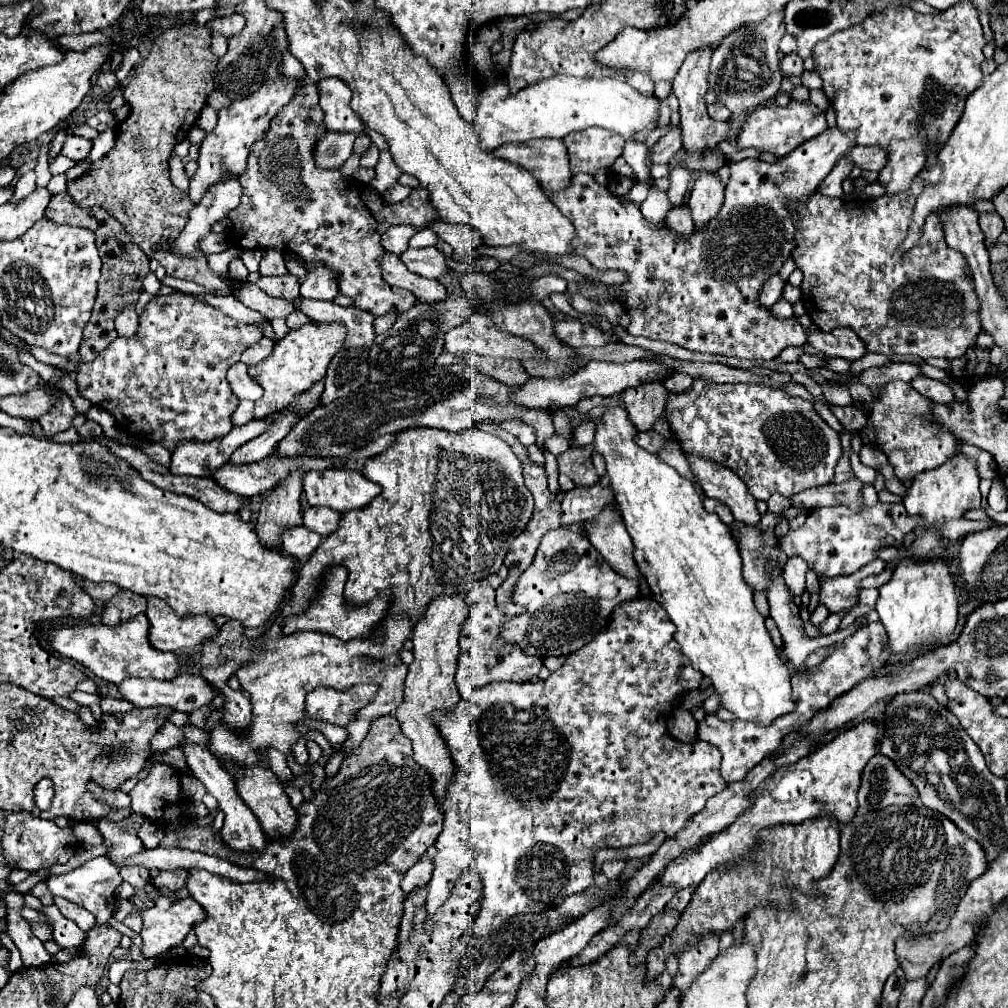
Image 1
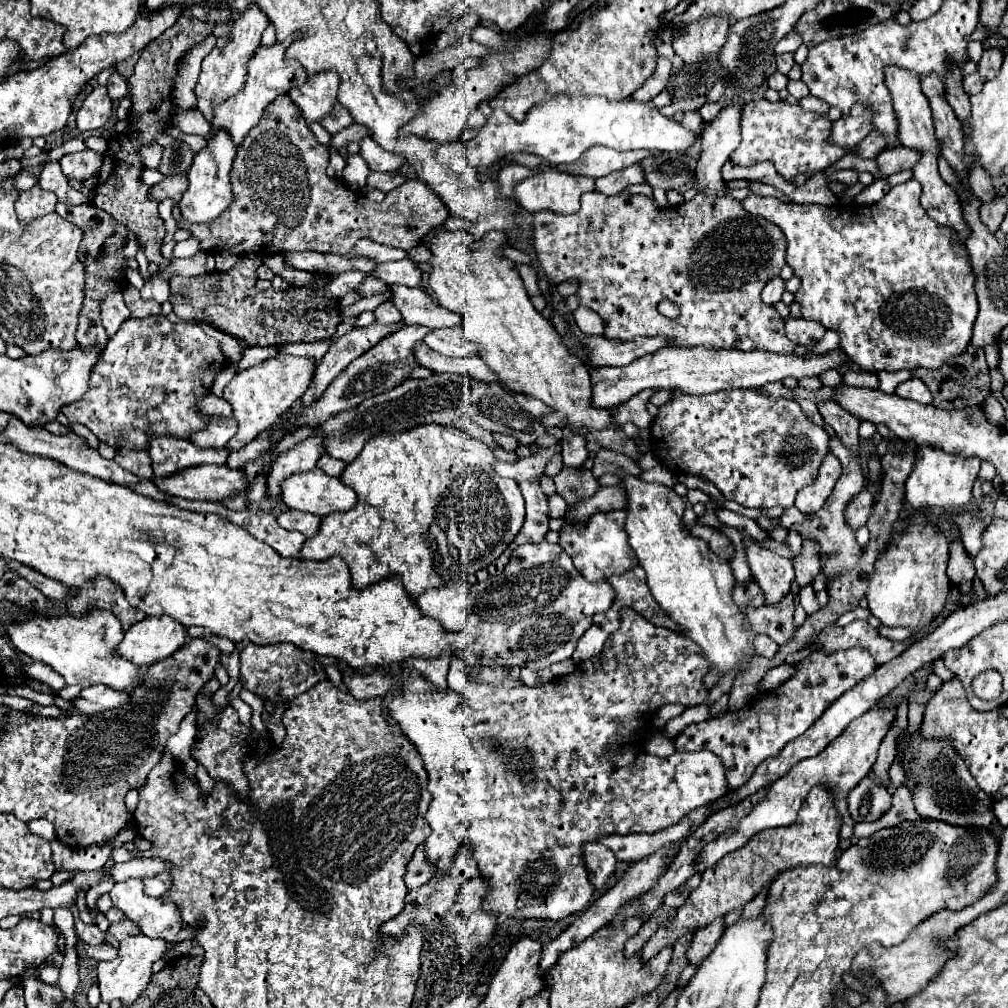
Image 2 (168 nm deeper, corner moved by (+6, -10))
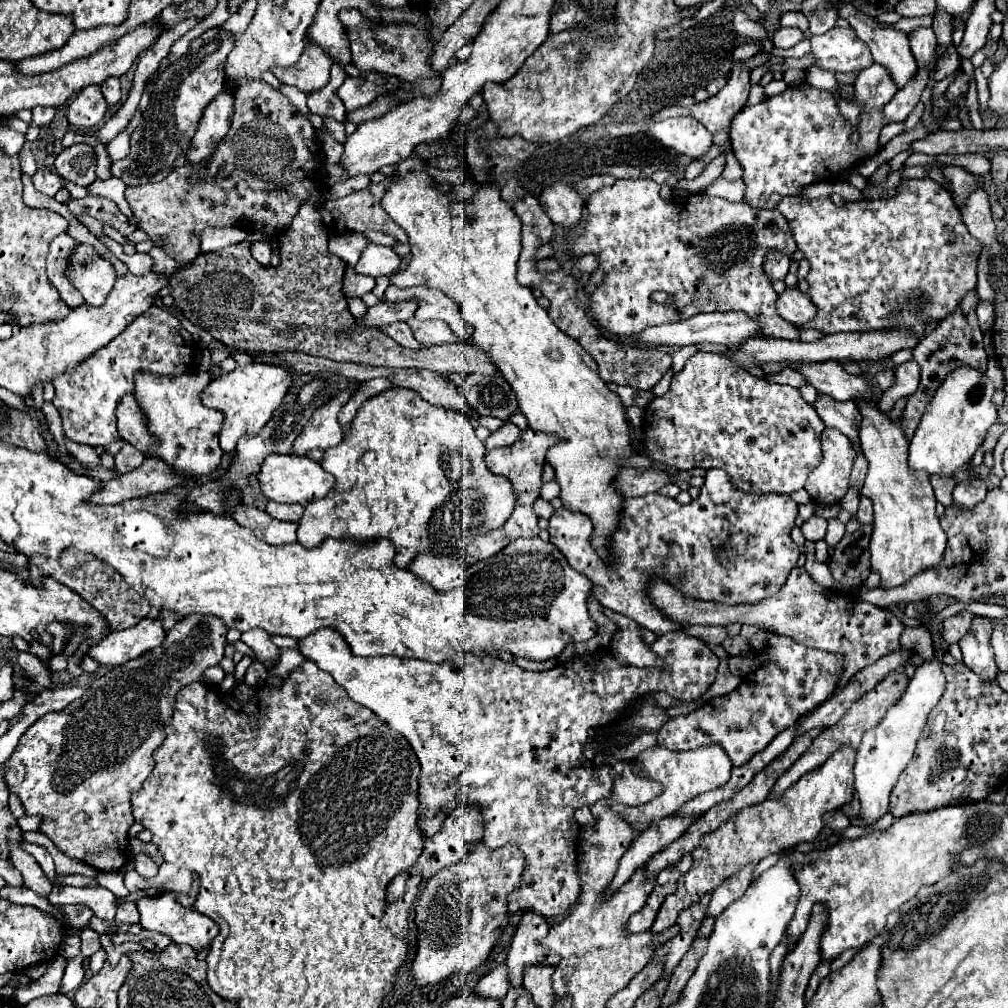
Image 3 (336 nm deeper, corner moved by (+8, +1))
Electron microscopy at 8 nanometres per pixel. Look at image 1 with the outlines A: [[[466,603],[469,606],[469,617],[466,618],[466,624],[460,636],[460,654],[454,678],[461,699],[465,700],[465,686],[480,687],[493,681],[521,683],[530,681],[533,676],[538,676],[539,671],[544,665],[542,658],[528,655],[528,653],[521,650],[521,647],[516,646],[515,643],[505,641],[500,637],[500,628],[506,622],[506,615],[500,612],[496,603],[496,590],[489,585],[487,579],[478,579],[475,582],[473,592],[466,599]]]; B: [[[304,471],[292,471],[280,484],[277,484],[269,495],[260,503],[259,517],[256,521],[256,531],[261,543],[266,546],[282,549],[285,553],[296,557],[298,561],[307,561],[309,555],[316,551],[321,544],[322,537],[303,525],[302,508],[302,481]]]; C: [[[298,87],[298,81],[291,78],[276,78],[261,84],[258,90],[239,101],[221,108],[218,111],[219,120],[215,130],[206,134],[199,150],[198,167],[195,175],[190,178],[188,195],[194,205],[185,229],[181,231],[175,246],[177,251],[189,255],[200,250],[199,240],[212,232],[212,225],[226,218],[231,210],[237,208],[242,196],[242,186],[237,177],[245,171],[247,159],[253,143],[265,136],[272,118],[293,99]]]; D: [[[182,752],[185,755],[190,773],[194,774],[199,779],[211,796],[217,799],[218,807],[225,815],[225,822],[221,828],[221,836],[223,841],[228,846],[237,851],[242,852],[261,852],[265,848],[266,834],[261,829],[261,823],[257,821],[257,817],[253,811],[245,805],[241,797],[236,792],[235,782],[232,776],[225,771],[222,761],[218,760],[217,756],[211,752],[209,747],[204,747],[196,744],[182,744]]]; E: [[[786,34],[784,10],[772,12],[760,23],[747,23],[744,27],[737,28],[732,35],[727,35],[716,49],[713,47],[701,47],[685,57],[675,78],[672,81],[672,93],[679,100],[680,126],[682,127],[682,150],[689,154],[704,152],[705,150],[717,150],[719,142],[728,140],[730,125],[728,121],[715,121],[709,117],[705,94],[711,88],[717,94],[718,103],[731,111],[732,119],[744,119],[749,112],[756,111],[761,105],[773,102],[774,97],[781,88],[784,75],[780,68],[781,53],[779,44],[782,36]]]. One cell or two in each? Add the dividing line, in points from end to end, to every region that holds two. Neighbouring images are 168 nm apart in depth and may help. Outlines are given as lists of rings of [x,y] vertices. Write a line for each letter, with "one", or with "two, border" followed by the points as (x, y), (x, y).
A: one
B: two, border (302, 525), (287, 527), (279, 535), (282, 548)
C: two, border (236, 178), (228, 177), (213, 183), (194, 205)
D: one
E: two, border (714, 49), (711, 52), (708, 68), (707, 81), (709, 88)

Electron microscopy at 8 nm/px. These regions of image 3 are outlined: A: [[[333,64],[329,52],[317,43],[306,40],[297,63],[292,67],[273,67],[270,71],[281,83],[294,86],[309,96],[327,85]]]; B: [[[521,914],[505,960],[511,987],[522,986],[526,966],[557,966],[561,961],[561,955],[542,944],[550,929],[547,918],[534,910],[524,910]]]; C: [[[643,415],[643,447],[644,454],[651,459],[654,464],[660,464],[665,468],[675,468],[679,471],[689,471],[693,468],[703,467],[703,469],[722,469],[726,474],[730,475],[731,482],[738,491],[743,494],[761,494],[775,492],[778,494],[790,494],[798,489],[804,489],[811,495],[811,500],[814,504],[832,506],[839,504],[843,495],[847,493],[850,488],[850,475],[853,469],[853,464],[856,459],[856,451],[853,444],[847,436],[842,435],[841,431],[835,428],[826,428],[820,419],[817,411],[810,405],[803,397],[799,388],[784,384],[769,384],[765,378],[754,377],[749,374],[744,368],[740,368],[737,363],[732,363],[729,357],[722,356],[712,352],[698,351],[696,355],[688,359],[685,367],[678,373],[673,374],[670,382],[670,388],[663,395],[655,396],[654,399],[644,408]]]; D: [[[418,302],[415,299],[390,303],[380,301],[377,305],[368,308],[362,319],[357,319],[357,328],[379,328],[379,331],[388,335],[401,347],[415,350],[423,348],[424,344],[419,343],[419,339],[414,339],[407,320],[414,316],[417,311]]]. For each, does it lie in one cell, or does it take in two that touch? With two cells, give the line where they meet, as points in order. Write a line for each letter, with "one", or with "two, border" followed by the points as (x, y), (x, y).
A: one
B: one
C: two, border (825, 427), (820, 435), (822, 459), (808, 474), (804, 486)
D: two, border (405, 322), (395, 321), (377, 327)

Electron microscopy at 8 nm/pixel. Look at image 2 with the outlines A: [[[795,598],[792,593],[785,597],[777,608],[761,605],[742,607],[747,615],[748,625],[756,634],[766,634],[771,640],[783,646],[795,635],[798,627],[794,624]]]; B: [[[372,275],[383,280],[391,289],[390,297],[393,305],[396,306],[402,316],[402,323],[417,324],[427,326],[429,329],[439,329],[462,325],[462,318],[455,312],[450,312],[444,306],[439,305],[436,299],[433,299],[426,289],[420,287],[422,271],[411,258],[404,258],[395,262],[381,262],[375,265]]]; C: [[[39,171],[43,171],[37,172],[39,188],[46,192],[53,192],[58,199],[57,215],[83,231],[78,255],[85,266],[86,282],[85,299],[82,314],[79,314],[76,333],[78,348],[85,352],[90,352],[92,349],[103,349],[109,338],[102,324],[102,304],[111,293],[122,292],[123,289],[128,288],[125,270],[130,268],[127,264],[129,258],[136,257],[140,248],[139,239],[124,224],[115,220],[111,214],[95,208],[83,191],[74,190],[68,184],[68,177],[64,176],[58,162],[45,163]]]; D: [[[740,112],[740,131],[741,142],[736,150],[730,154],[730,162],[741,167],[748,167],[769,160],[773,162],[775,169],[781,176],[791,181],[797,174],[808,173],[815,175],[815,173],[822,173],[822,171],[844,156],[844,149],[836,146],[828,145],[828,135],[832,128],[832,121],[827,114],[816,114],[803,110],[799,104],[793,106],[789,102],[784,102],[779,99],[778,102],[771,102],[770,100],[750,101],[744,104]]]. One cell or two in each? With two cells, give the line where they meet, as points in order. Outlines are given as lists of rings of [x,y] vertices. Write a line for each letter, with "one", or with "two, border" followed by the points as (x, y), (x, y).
A: one
B: two, border (389, 287), (394, 283), (409, 287), (419, 287)
C: two, border (88, 202), (77, 204), (58, 203)
D: one

